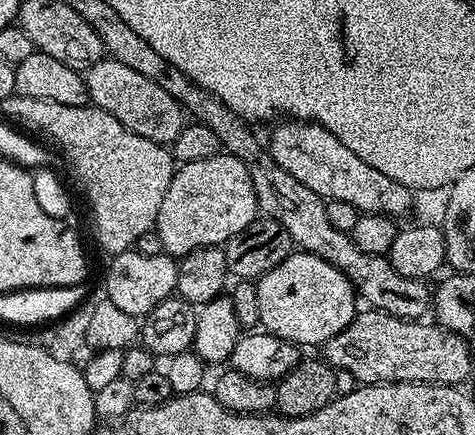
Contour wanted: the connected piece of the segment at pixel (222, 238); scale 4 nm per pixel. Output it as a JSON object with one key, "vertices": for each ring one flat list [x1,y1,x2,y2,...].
{"vertices":[[222,151,211,159,186,161,174,172,171,187,167,187,167,195,163,195,155,228,159,239,163,239,165,252,180,259,199,247,224,246,258,216,255,187,248,167]]}

